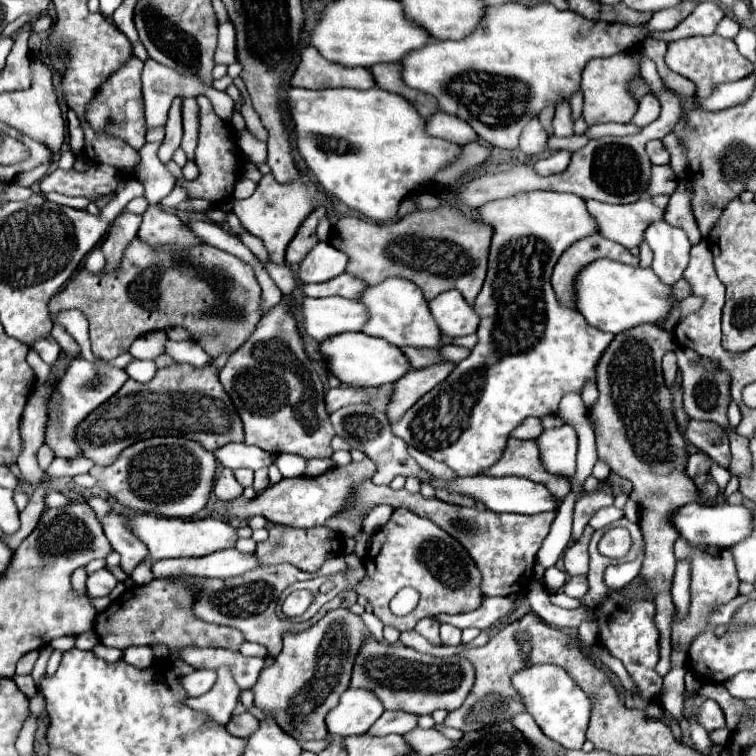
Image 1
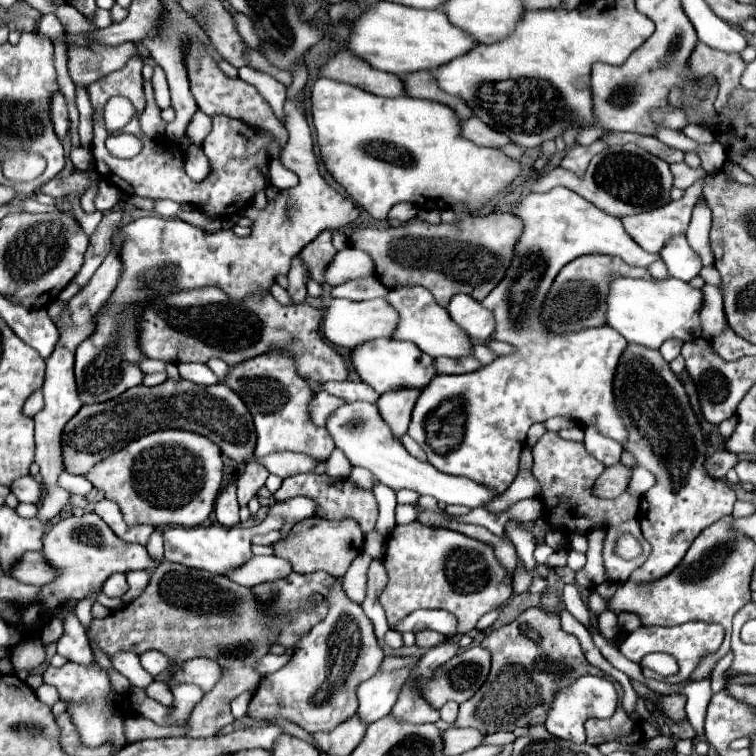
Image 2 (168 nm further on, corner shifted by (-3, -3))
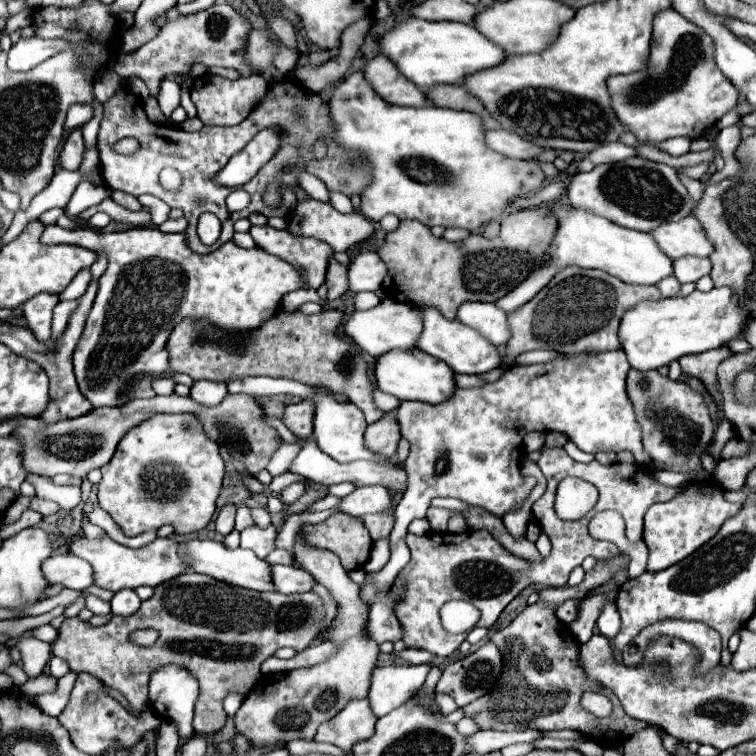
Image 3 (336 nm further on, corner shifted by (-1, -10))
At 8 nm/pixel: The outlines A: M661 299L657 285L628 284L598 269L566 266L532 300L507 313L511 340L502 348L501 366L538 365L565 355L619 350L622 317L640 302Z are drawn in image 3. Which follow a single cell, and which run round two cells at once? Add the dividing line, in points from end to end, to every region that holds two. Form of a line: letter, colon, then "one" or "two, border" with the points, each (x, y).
A: two, border (561, 355), (553, 349), (545, 350), (539, 348), (522, 352), (515, 359), (516, 363)

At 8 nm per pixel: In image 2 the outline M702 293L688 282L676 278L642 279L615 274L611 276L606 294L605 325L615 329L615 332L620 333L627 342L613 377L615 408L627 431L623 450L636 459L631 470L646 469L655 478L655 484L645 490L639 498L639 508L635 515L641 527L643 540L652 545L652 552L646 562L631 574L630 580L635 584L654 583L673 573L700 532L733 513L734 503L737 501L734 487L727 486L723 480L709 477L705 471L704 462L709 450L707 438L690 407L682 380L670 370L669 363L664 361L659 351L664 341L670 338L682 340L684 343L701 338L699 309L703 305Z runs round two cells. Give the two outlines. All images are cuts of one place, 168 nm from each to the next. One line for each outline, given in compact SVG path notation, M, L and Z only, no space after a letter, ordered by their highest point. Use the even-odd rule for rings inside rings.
M615 274L611 276L605 299L605 325L620 333L627 344L649 349L660 350L664 341L670 338L689 342L701 338L699 309L703 305L702 293L676 278L642 279Z
M629 343L613 377L615 408L627 431L623 450L636 459L631 470L646 469L655 478L655 484L639 498L635 515L643 540L652 545L646 562L631 574L630 580L640 585L673 573L700 532L733 513L737 501L734 487L709 477L705 471L707 438L690 407L682 380L662 357L658 349Z

